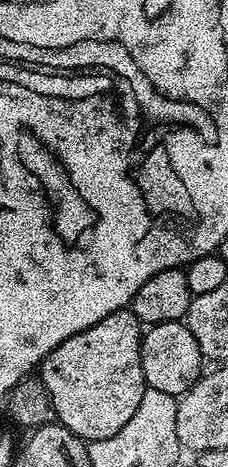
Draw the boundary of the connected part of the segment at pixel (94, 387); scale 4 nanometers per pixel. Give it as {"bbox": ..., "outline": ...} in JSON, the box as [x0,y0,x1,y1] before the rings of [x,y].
{"bbox":[40,308,146,441],"outline":[[[129,308],[116,311],[100,323],[64,339],[60,347],[51,351],[40,366],[40,380],[50,396],[57,424],[81,437],[83,441],[99,441],[108,439],[108,435],[116,435],[132,415],[136,415],[136,407],[140,407],[140,399],[144,399],[146,380],[142,370],[142,335],[144,326],[136,319]]]}

